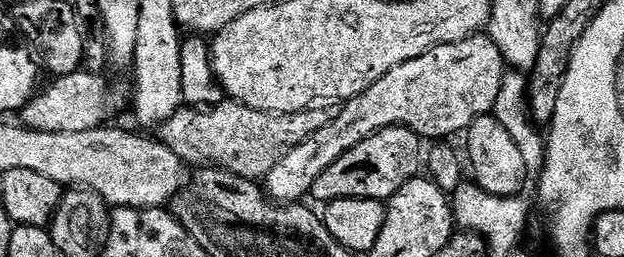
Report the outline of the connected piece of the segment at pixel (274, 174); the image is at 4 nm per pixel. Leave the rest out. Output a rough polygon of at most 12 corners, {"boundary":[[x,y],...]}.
{"boundary":[[486,34],[439,44],[343,101],[265,176],[303,201],[383,128],[467,133],[505,71]]}

